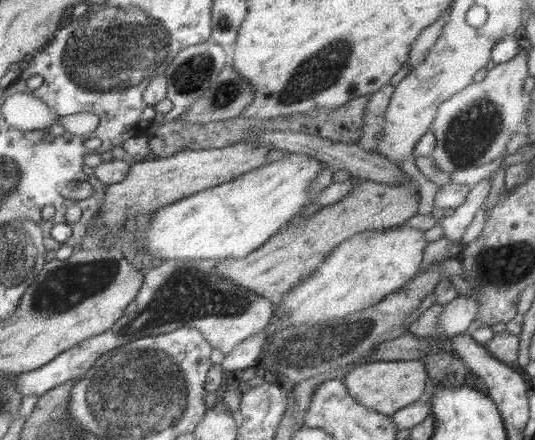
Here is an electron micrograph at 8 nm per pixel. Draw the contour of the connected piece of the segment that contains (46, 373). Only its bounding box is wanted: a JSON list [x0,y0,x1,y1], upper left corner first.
[19,259,276,397]

